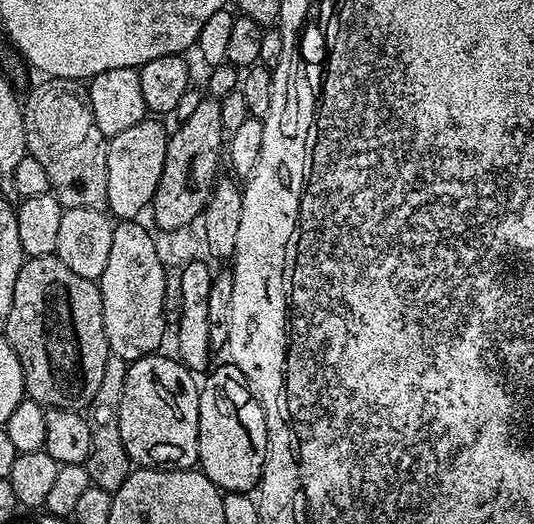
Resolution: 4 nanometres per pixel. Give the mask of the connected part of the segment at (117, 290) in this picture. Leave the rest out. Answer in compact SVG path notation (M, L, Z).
M124 219L114 228L110 260L99 279L104 326L109 350L129 363L155 354L164 337L164 275L166 268L155 250L156 238L136 219Z

